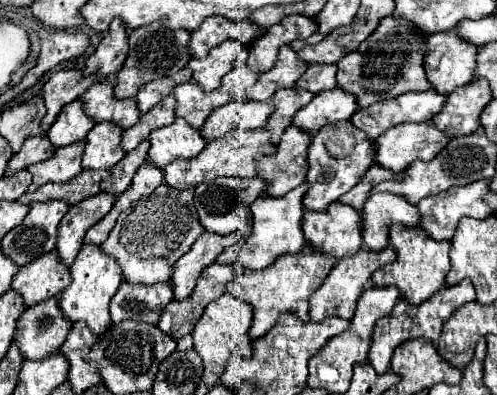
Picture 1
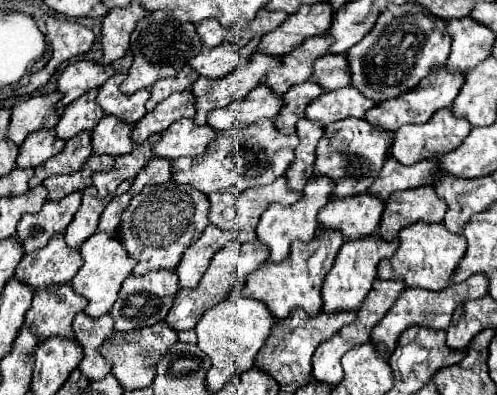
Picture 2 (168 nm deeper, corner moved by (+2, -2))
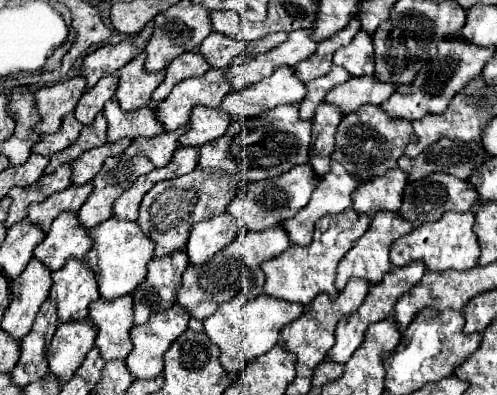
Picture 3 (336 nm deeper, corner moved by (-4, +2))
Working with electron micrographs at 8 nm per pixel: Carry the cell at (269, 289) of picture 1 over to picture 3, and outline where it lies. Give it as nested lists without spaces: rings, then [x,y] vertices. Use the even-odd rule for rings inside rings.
[[[352,208],[336,216],[324,216],[324,220],[316,222],[316,232],[308,246],[304,248],[290,246],[280,256],[262,264],[262,272],[266,276],[262,292],[266,296],[280,298],[286,302],[298,302],[304,306],[310,304],[318,294],[328,294],[330,298],[338,296],[338,290],[334,288],[336,266],[340,258],[352,248],[352,244],[368,230],[368,226],[370,226],[370,218],[354,212]]]

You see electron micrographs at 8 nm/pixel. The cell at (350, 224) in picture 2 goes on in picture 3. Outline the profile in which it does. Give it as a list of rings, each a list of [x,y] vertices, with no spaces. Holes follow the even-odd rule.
[[[400,168],[386,172],[384,176],[376,176],[356,188],[352,194],[352,208],[368,218],[374,218],[376,212],[392,210],[398,212],[402,204],[402,190],[406,186],[406,176]]]

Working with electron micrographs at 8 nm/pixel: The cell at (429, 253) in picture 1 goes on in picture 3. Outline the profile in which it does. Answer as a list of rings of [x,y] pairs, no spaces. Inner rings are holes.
[[[446,212],[440,220],[422,224],[420,228],[414,228],[410,234],[398,238],[390,248],[390,262],[392,266],[406,266],[414,260],[422,260],[428,270],[432,272],[444,272],[444,270],[468,270],[478,264],[480,248],[476,234],[472,230],[474,216],[470,212],[458,214],[458,212]]]

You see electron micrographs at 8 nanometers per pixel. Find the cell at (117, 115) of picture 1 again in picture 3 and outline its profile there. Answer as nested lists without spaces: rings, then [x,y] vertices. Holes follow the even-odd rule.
[[[142,52],[134,60],[130,60],[124,68],[118,70],[116,98],[120,102],[120,108],[124,108],[126,112],[150,106],[152,92],[164,80],[164,70],[156,74],[144,72],[144,58],[146,54]]]

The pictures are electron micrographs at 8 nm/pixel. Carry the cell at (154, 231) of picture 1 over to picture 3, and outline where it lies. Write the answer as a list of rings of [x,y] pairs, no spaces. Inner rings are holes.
[[[196,168],[190,174],[184,174],[180,178],[164,180],[158,182],[144,198],[140,204],[140,214],[136,224],[142,228],[142,232],[156,244],[154,254],[158,258],[170,256],[172,252],[184,250],[188,242],[190,228],[196,222],[208,220],[216,214],[222,214],[232,200],[234,192],[244,184],[244,178],[240,176],[230,176],[218,170],[200,170]]]

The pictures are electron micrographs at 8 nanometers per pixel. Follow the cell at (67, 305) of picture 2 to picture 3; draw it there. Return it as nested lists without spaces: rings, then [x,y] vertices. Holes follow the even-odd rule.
[[[68,260],[64,268],[52,272],[50,298],[56,302],[60,322],[82,322],[90,302],[98,300],[98,284],[84,260]]]

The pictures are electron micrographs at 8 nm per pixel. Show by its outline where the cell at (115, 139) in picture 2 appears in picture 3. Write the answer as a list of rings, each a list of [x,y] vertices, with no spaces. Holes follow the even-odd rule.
[[[116,98],[104,106],[104,118],[108,122],[108,142],[116,142],[120,138],[154,138],[164,132],[152,108],[122,112]]]

